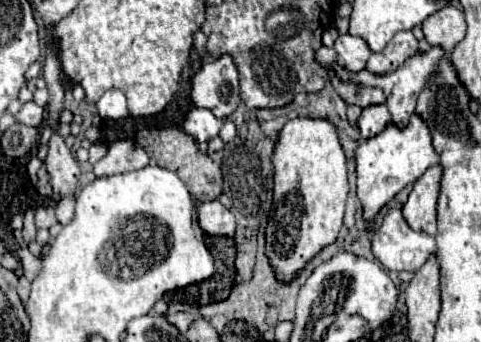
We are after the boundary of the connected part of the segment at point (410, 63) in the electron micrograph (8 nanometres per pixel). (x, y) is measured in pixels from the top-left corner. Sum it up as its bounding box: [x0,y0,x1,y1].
[317,47,445,127]

